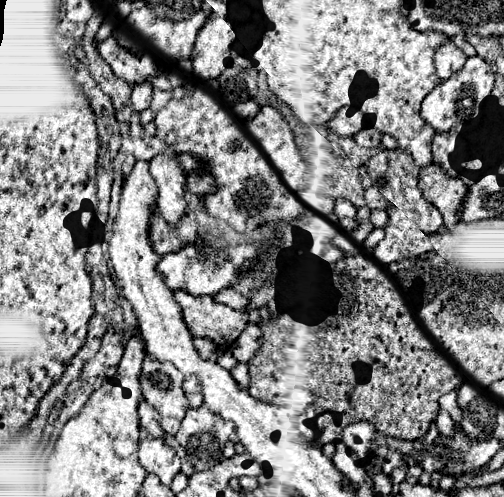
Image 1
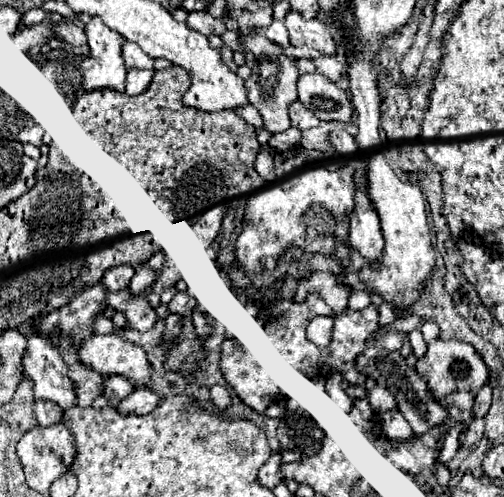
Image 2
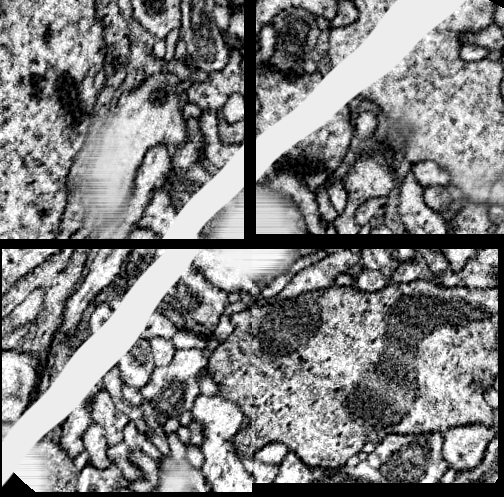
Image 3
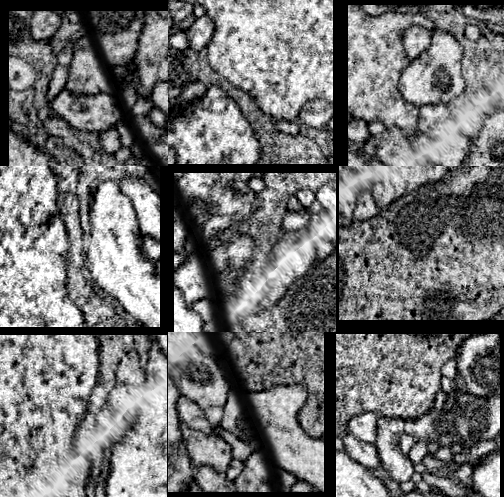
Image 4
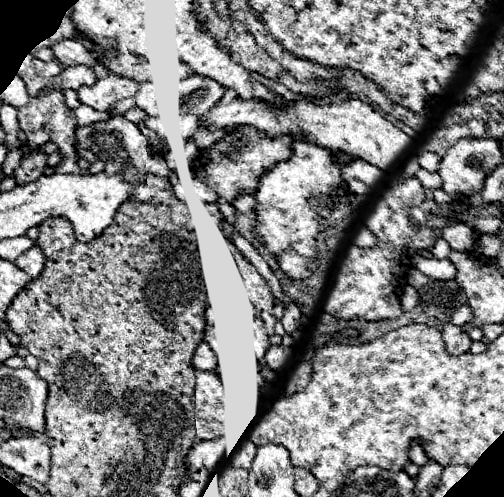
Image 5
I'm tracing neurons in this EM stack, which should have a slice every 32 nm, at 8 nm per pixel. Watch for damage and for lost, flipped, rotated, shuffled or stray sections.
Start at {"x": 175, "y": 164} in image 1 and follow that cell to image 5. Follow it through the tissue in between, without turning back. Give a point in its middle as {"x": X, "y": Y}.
{"x": 361, "y": 178}

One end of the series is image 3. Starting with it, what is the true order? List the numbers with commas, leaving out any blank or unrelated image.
3, 2, 5, 4, 1

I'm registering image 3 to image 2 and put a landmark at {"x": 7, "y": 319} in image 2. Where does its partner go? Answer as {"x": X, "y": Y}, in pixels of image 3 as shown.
{"x": 470, "y": 296}

